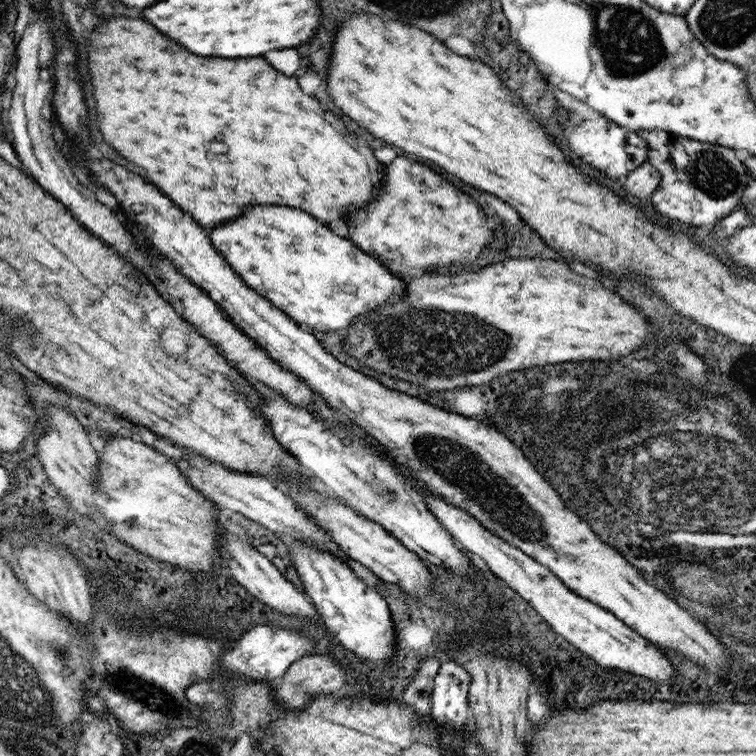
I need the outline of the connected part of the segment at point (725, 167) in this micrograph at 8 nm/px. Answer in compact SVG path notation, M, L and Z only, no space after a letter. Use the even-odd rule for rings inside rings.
M639 129L635 133L646 142L646 161L660 176L659 184L648 198L658 217L704 228L721 221L739 206L743 190L751 181L742 153L662 131Z

